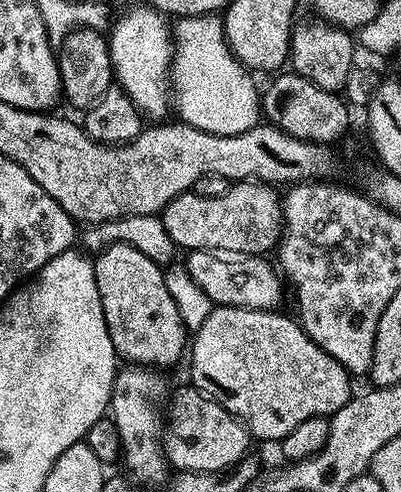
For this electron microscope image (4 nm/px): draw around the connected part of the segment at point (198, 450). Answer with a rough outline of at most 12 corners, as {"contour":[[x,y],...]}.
{"contour":[[196,389],[174,390],[163,446],[177,471],[245,458],[244,422]]}

